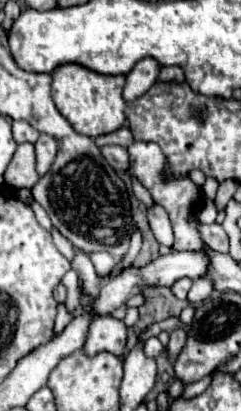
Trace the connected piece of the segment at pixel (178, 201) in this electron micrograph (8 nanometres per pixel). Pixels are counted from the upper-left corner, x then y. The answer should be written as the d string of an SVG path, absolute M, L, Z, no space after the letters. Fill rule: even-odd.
M134 141L130 147L128 147L128 153L130 153L130 173L134 173L140 183L150 191L152 199L156 203L160 203L170 221L172 221L172 227L174 227L174 251L190 251L190 249L202 249L204 241L202 241L202 235L200 235L200 229L198 225L192 225L194 223L194 207L196 203L202 199L202 191L196 183L192 183L192 179L186 175L186 177L176 177L176 175L168 175L164 173L166 165L168 165L168 159L164 155L164 151L160 149L160 145L156 143L144 143L144 141Z

